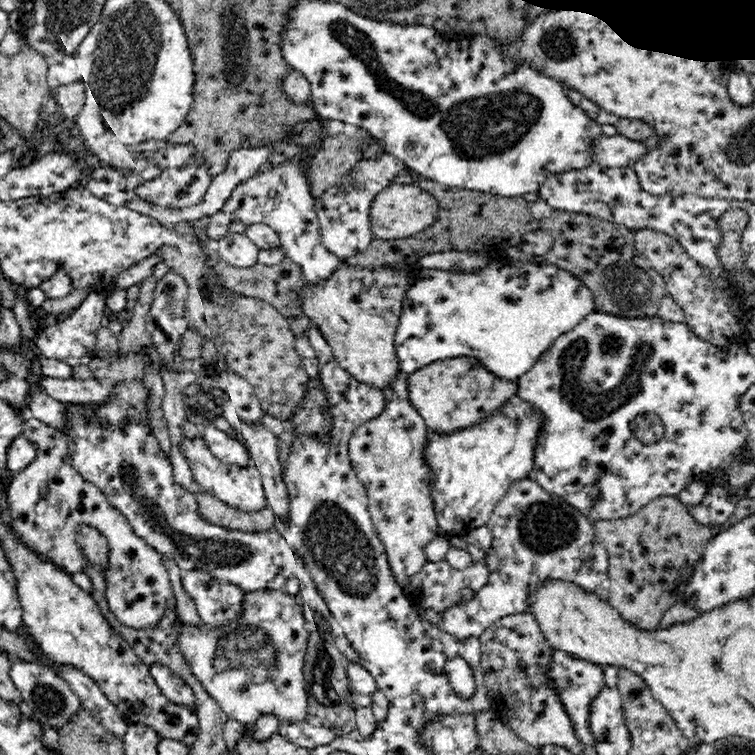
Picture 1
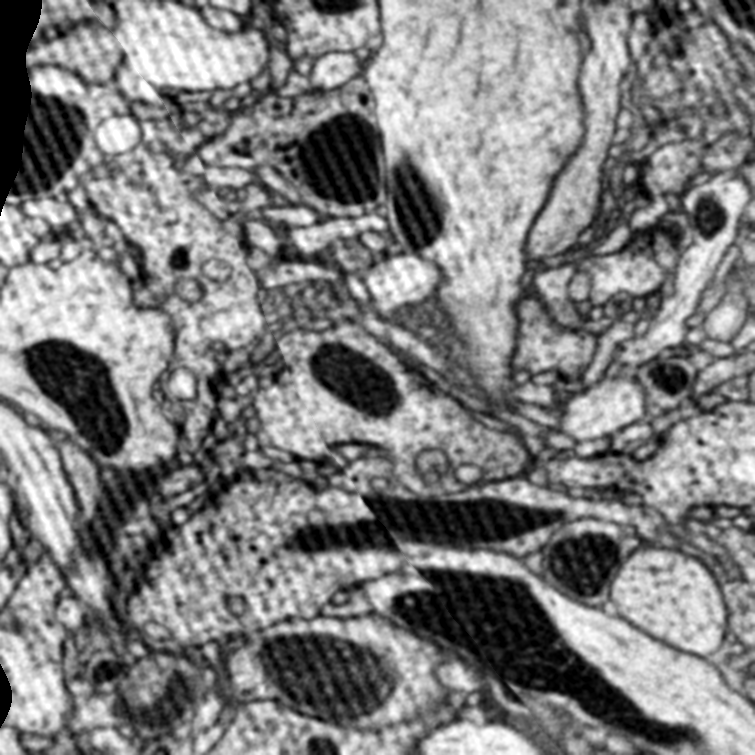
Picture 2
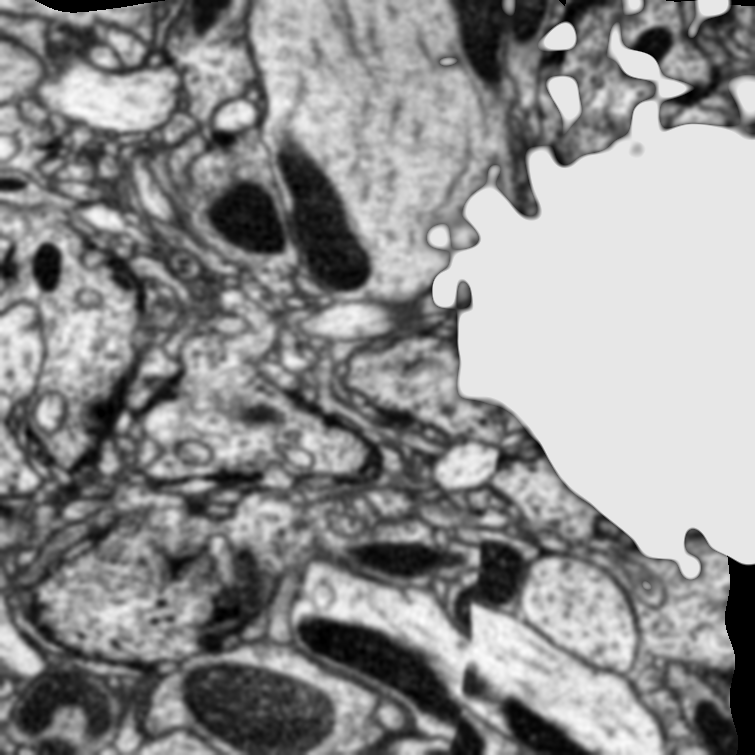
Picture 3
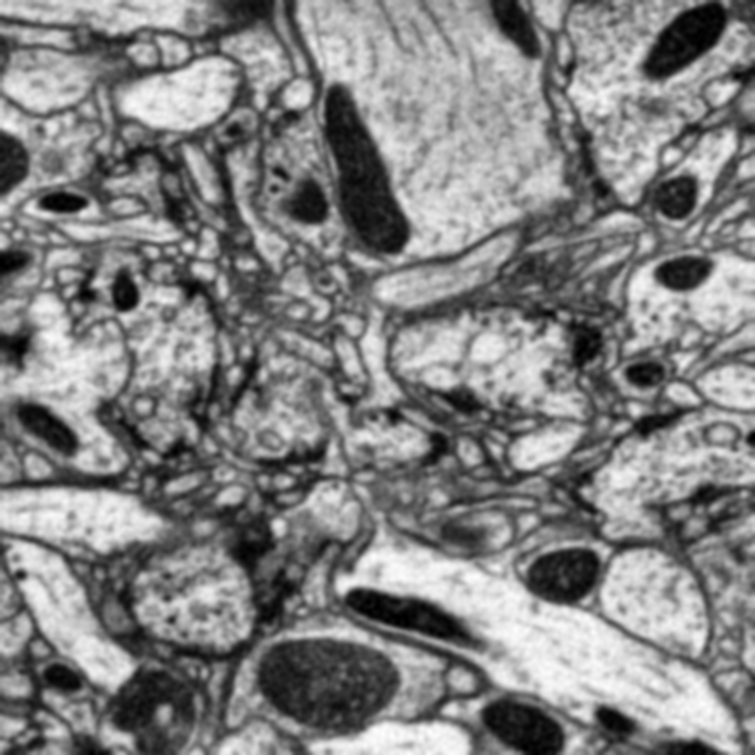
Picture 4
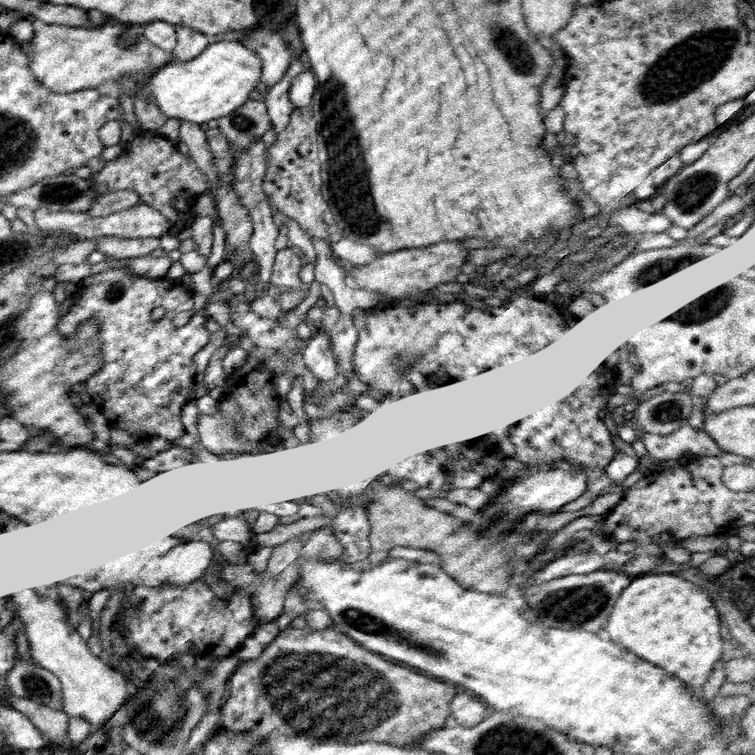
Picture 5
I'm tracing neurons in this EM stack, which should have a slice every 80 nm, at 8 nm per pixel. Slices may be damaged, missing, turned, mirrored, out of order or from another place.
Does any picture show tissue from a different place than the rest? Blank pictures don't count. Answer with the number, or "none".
1

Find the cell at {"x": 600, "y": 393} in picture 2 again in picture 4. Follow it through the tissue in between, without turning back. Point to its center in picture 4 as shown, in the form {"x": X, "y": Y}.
{"x": 528, "y": 453}

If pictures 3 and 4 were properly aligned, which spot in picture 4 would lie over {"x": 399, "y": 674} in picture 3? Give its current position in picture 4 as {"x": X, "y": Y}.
{"x": 463, "y": 636}

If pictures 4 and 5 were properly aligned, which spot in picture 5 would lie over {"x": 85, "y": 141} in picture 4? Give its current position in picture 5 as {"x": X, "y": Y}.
{"x": 98, "y": 125}

